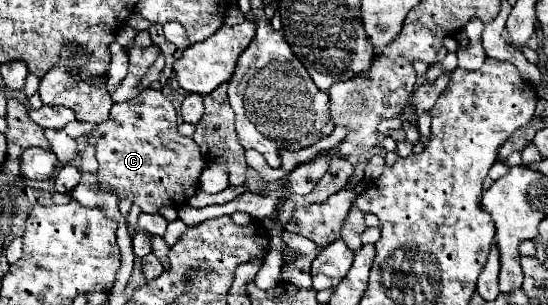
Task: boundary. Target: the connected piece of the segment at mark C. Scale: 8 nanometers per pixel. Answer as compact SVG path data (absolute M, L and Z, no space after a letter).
M145 89L137 97L111 107L111 115L105 123L99 123L97 129L87 135L87 143L97 149L99 161L99 181L101 189L113 187L119 199L129 199L133 205L139 205L143 213L157 213L161 207L183 207L199 189L199 177L203 171L203 157L193 139L183 137L177 131L177 113L171 101L157 89Z

